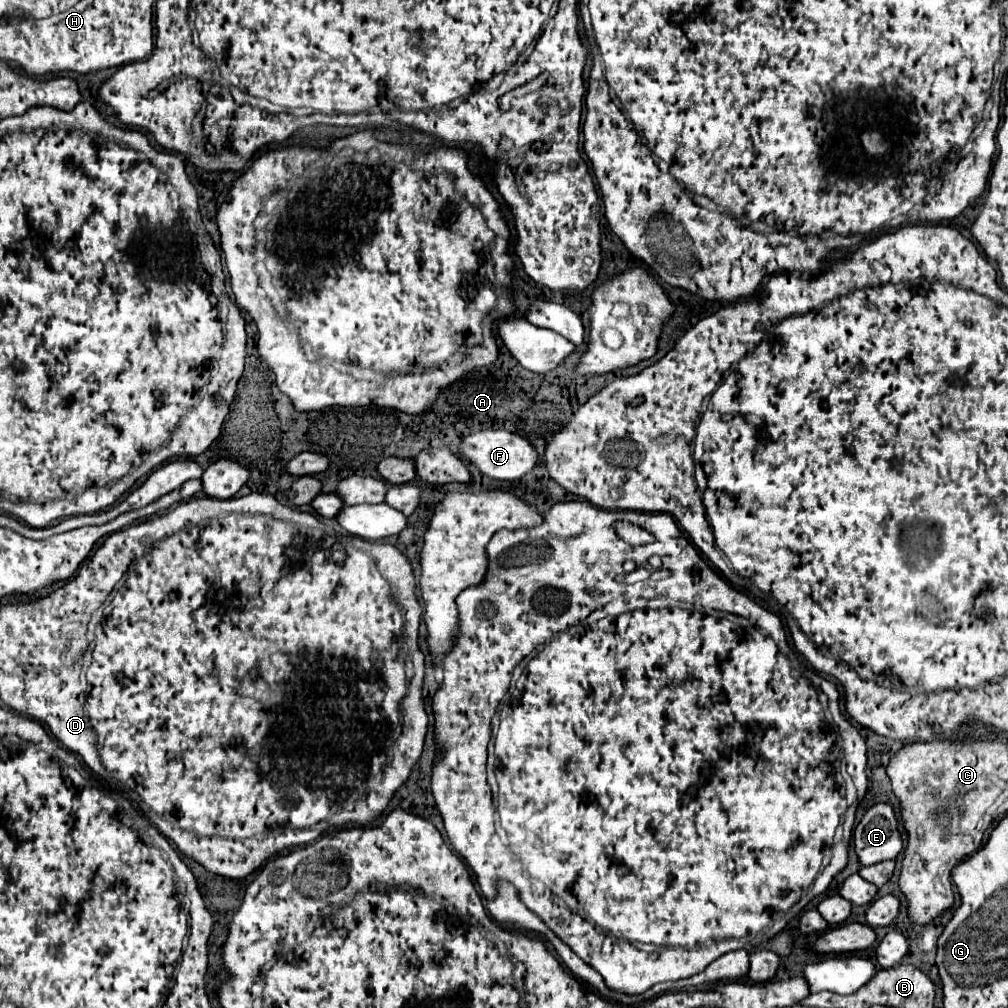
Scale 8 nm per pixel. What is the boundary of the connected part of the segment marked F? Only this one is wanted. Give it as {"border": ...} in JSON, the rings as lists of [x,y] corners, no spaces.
{"border":[[[487,429],[487,431],[477,431],[467,435],[465,439],[461,439],[459,455],[461,459],[475,465],[483,475],[499,481],[513,481],[523,477],[535,467],[535,461],[537,461],[535,447],[525,437],[517,433],[509,433],[505,429]]]}

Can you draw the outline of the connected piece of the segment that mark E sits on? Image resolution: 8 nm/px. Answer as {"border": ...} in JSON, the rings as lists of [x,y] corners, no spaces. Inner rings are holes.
{"border":[[[873,805],[863,819],[855,825],[853,847],[861,865],[875,865],[887,859],[895,859],[903,849],[899,821],[891,805]]]}

